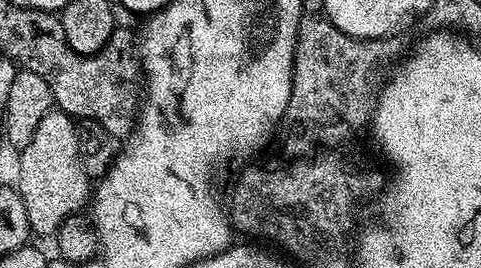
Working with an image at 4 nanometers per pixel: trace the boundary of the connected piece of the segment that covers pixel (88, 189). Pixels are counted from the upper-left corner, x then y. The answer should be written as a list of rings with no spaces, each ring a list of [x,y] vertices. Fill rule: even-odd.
[[[61,110],[44,114],[32,142],[17,153],[18,181],[16,187],[24,206],[28,209],[30,231],[35,237],[53,237],[70,216],[79,215],[92,196],[92,177],[80,162],[78,124],[75,117]]]

